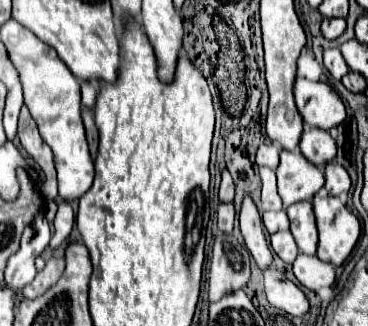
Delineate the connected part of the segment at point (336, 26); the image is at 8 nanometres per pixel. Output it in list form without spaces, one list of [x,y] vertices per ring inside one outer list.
[[[324,18],[322,20],[322,34],[328,40],[338,38],[346,30],[346,20],[344,18]]]

